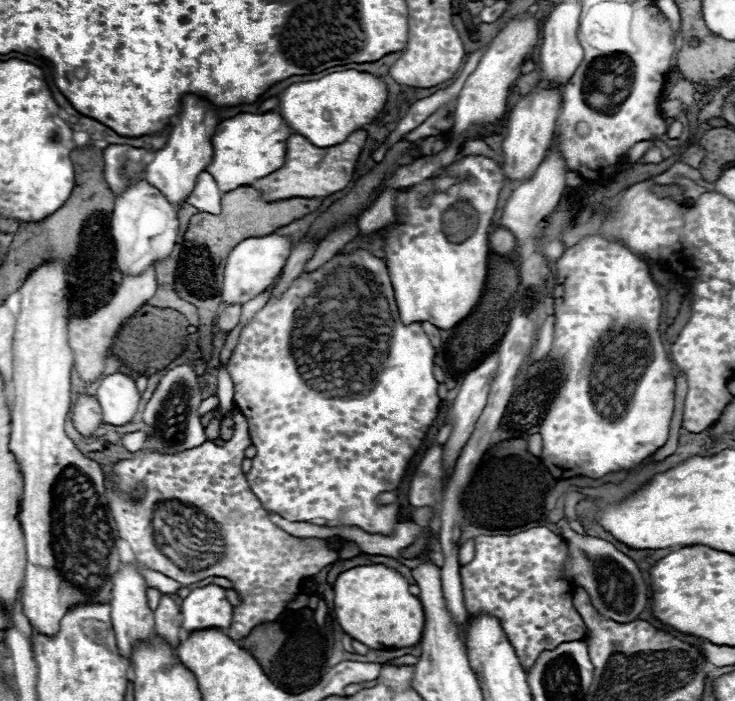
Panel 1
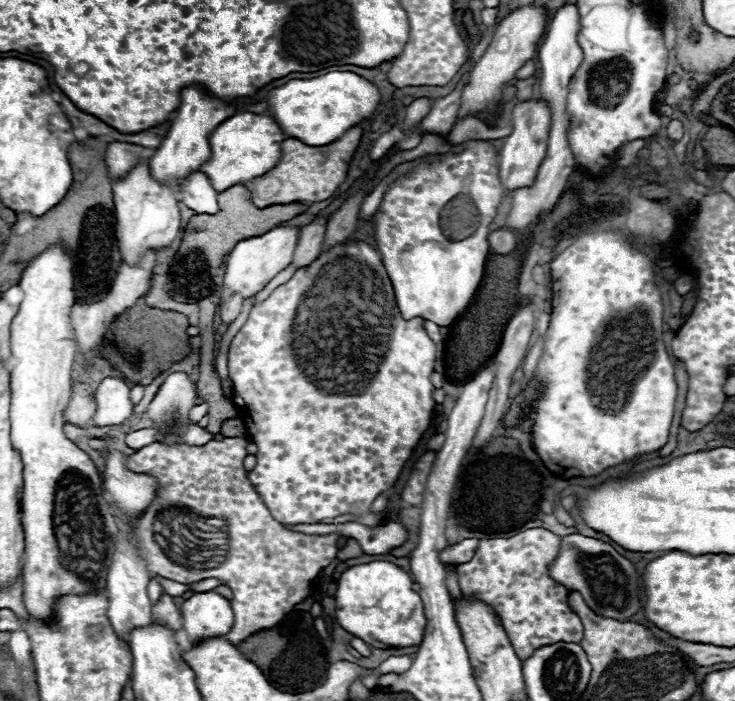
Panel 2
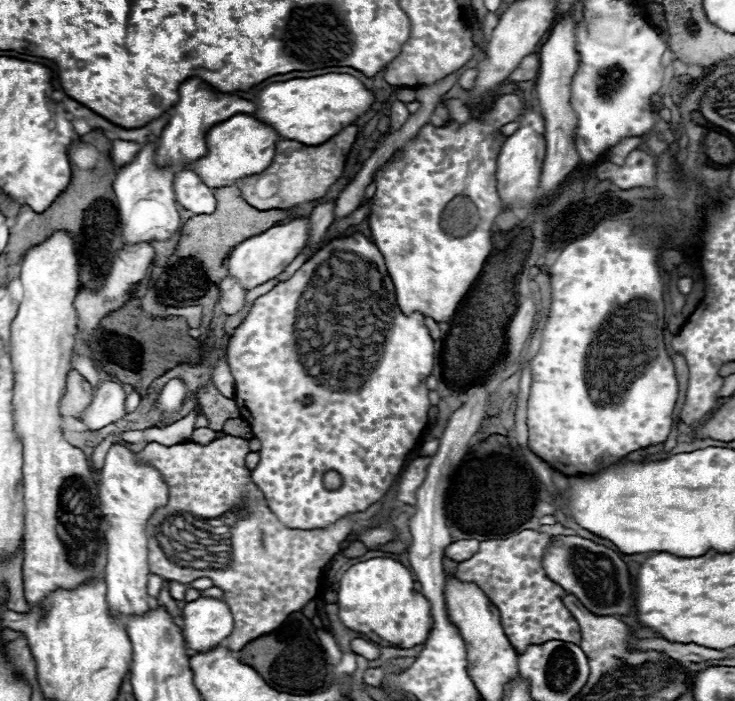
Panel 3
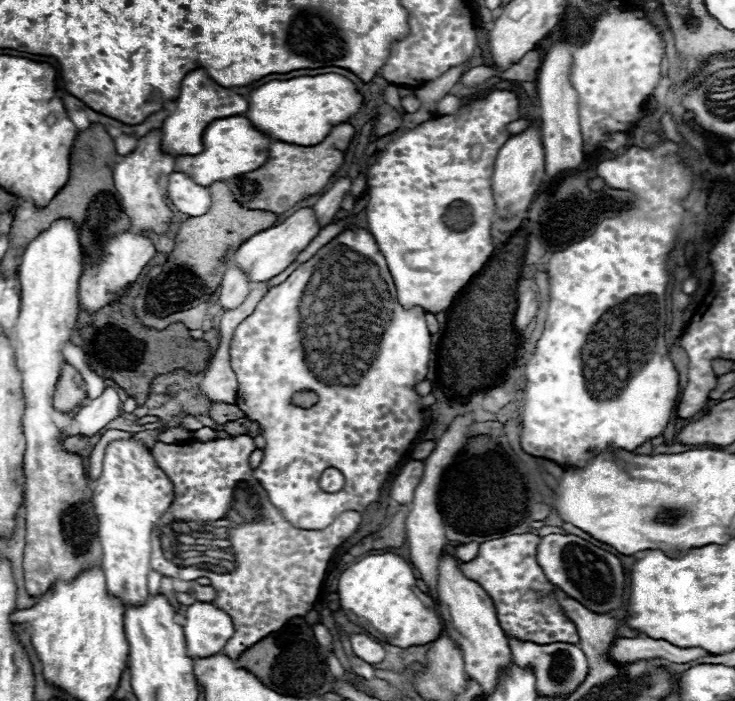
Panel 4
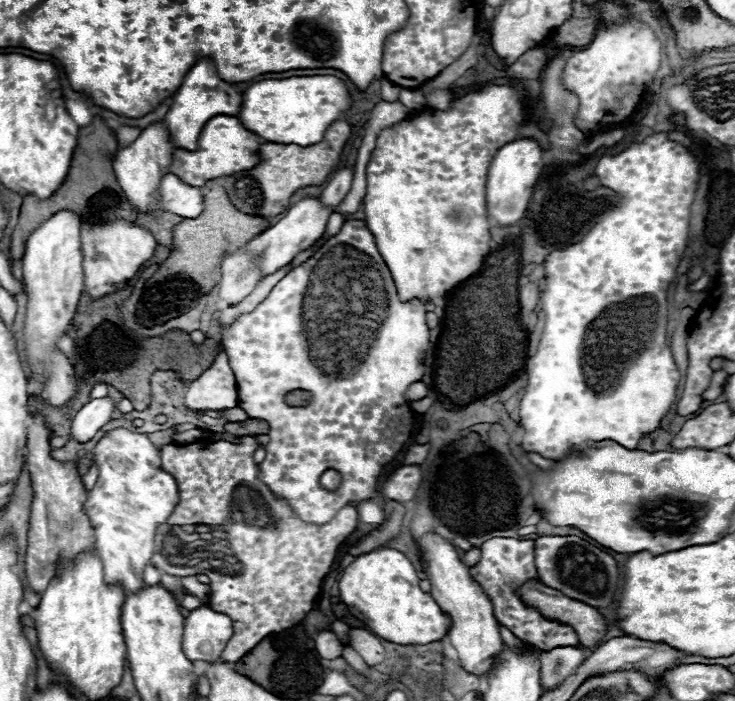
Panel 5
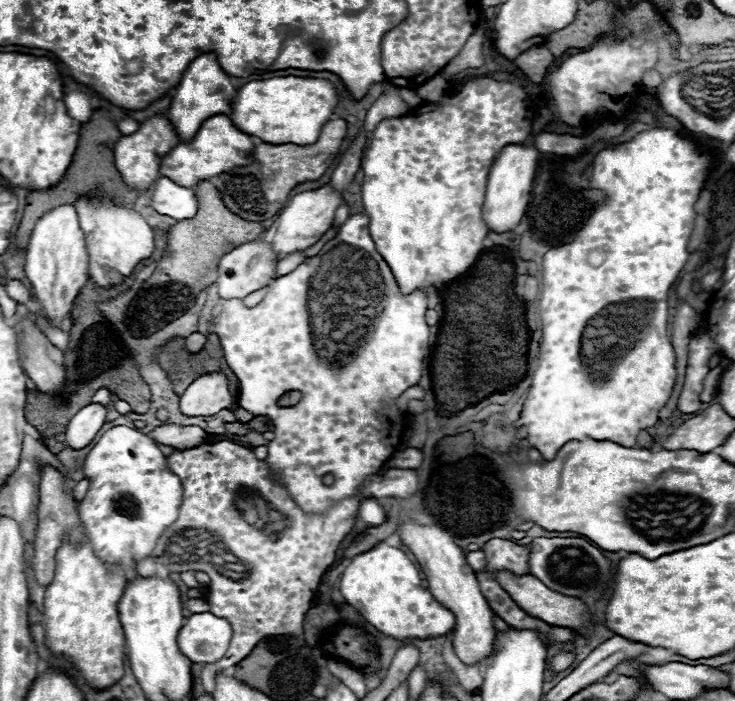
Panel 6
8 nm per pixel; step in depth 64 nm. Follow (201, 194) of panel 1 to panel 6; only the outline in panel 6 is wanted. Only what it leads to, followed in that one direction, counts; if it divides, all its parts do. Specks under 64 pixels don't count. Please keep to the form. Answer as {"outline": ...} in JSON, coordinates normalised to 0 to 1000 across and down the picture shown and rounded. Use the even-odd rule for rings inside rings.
{"outline":[[[220,251],[210,260],[210,274],[204,294],[223,308],[231,308],[237,314],[253,314],[264,311],[269,302],[267,280],[259,268],[239,265],[231,254]]]}

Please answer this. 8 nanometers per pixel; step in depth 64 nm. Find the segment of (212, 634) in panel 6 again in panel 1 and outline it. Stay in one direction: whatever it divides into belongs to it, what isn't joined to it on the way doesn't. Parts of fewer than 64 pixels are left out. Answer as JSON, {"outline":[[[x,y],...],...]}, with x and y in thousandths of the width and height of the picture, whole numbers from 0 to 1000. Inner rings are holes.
{"outline":[[[278,836],[264,839],[245,862],[248,896],[253,902],[297,896],[310,899],[316,890],[316,862],[307,856],[305,839]]]}

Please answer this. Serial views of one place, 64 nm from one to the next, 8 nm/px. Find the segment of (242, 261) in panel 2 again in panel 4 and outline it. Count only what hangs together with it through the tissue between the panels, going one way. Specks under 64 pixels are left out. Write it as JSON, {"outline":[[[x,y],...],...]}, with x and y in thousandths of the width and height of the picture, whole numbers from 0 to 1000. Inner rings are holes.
{"outline":[[[422,294],[408,297],[400,305],[395,305],[386,317],[381,317],[381,320],[376,320],[376,322],[354,331],[354,334],[346,334],[343,340],[337,340],[321,357],[318,374],[329,385],[337,385],[337,397],[343,397],[343,402],[367,399],[367,397],[378,394],[384,385],[389,385],[403,371],[403,365],[411,357],[416,357],[416,351],[433,337],[433,331],[435,331],[435,320],[433,320],[427,297],[422,297]]]}

